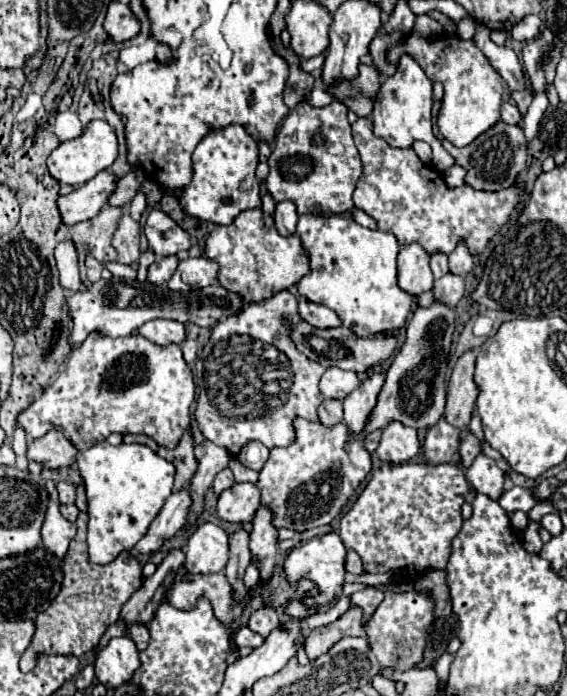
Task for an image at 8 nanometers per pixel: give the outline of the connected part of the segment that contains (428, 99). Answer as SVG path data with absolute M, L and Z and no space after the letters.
M402 55L398 69L394 77L388 77L382 85L382 89L376 96L377 103L373 105L372 117L374 117L374 133L382 137L388 145L392 147L412 147L414 139L422 139L430 143L432 155L434 155L434 165L440 171L446 171L454 165L454 157L442 147L440 139L434 137L432 133L432 81L426 77L422 67L408 55Z

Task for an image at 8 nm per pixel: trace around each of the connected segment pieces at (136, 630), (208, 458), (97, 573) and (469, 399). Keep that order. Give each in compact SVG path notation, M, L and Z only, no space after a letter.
M132 625L130 627L130 637L132 637L132 641L136 643L136 647L138 647L138 651L144 651L146 647L148 647L148 639L150 639L150 635L148 635L148 629L144 627L144 625Z
M204 441L204 457L198 463L198 471L190 481L190 493L192 493L192 511L188 515L186 527L196 523L196 517L202 511L202 501L204 501L204 493L206 489L212 485L214 477L218 471L222 471L224 467L228 467L230 463L230 453L228 449L220 447L220 445L212 445L212 441Z
M80 513L76 519L76 537L70 541L70 549L64 561L64 581L58 597L52 605L40 613L36 623L36 633L32 637L32 645L28 653L20 659L22 671L32 671L36 665L36 655L84 655L90 653L104 631L118 621L122 605L128 597L140 589L144 577L138 559L124 551L108 565L96 565L88 561L88 545L86 545L86 525L88 513Z
M466 351L458 359L456 367L452 369L452 375L448 381L448 401L446 401L444 419L458 429L468 427L472 409L474 409L474 403L478 397L478 387L472 379L474 361L476 361L474 351Z

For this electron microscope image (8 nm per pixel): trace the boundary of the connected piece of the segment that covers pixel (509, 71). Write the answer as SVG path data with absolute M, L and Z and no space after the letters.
M480 25L474 41L486 53L486 57L490 59L490 65L504 77L504 81L508 83L508 87L512 91L522 91L526 87L526 79L524 79L524 71L522 71L520 59L516 57L516 53L512 49L494 45L490 41L490 29Z

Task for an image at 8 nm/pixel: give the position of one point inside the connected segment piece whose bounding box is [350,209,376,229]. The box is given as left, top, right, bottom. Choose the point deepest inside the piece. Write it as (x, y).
(359, 216)

